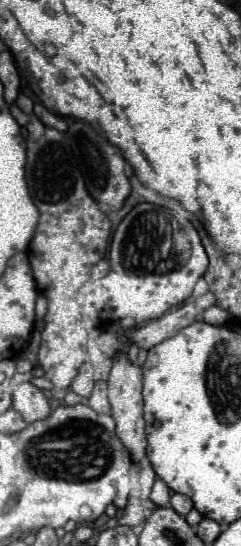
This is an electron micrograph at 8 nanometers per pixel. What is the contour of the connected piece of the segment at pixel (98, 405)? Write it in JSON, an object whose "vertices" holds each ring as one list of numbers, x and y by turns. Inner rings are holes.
{"vertices":[[98,381,94,385,92,395,88,397,88,405,96,411,96,413,110,413,110,403,108,403,108,395,106,395,106,383]]}

